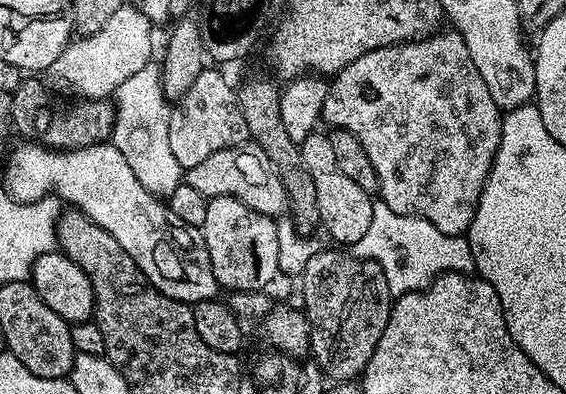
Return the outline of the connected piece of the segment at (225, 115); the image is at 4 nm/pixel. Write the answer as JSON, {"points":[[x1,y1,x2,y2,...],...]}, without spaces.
{"points":[[212,66,205,67,204,72,194,78,194,86,190,86,184,97,175,101,168,117,168,133,170,150,184,170,198,166,198,162,217,150,246,144,250,140,237,89,234,84,232,88,231,82,222,73,215,72]]}

